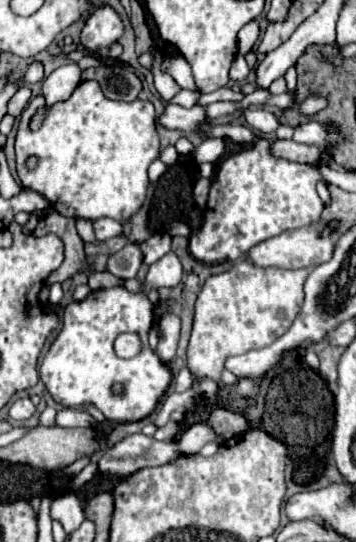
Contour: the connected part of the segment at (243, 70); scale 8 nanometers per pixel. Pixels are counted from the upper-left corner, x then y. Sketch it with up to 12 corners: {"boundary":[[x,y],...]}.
{"boundary":[[239,54],[231,66],[231,80],[243,82],[249,76],[245,58]]}

